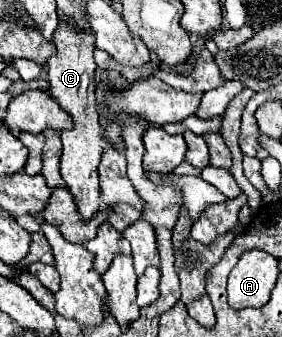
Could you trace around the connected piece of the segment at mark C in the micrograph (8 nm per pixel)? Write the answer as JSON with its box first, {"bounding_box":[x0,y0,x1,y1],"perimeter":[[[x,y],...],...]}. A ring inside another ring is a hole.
{"bounding_box":[47,20,103,220],"perimeter":[[[65,20],[59,22],[57,32],[53,34],[53,44],[57,46],[57,56],[49,58],[47,74],[49,74],[49,94],[59,102],[59,106],[69,112],[73,120],[73,128],[61,132],[61,176],[67,182],[69,192],[73,194],[77,208],[85,220],[89,220],[99,210],[99,172],[97,166],[101,162],[103,154],[103,138],[101,138],[101,126],[99,126],[99,114],[97,114],[97,102],[95,102],[95,60],[93,60],[93,32],[87,30],[75,30],[65,24]]]}

